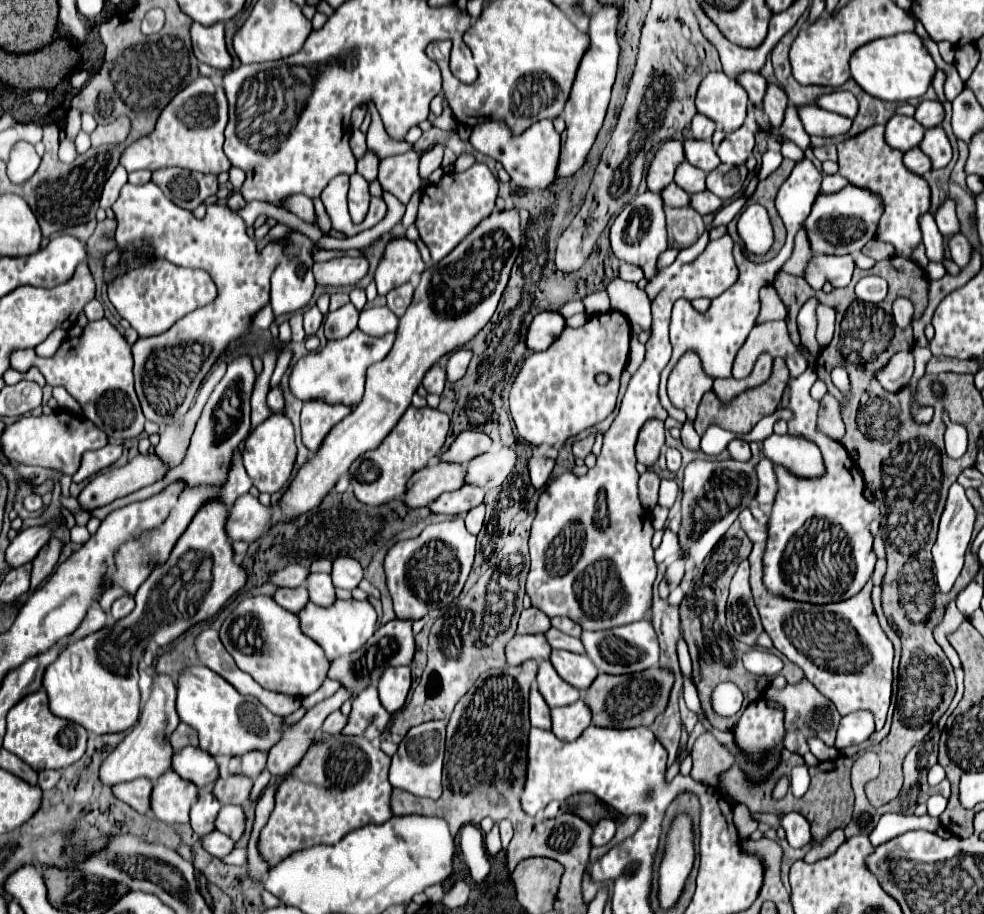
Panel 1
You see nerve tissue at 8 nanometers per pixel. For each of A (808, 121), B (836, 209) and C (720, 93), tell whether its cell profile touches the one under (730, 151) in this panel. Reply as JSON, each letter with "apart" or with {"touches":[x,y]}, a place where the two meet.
{"A":"apart","B":"apart","C":{"touches":[735,130]}}

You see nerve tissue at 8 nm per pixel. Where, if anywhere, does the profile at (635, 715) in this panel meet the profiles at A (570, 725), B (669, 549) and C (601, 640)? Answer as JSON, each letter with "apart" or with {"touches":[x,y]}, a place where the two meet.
{"A":{"touches":[588,709]},"B":"apart","C":{"touches":[628,673]}}

